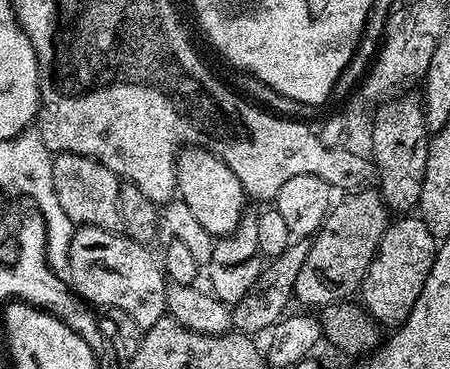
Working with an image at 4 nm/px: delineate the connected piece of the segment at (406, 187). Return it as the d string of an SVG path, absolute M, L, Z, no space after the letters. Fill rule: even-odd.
M394 97L376 107L378 110L373 118L373 131L369 134L369 142L373 145L371 158L377 168L379 183L381 182L380 196L390 211L405 216L421 205L431 131L425 123L422 99L401 97Z

